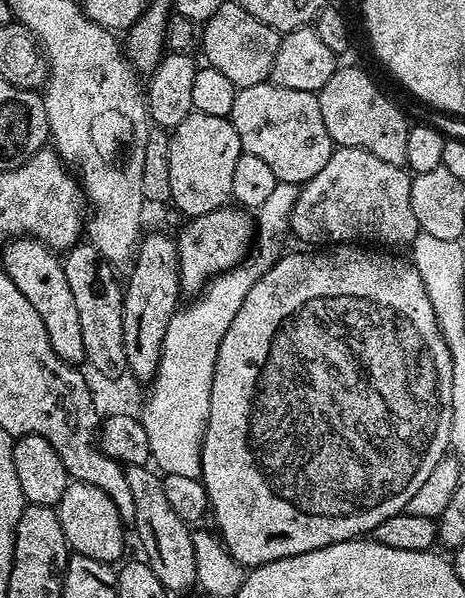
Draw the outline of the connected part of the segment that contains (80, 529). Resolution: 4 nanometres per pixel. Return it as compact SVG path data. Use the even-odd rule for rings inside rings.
M71 481L67 484L65 497L61 497L57 510L61 529L65 529L65 541L74 554L93 557L93 561L112 565L118 564L124 558L123 530L125 530L125 524L117 511L117 505L109 497L109 493L105 493L97 485Z

